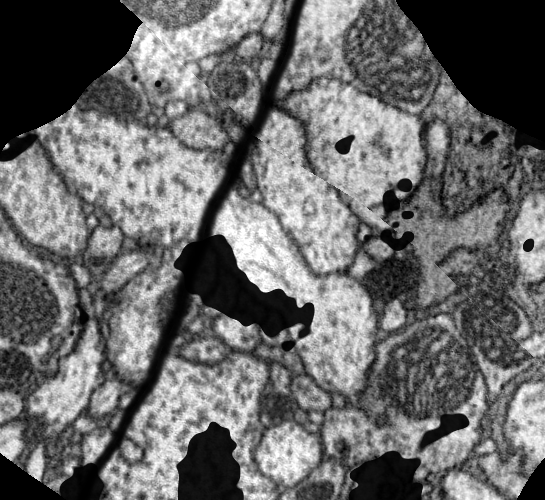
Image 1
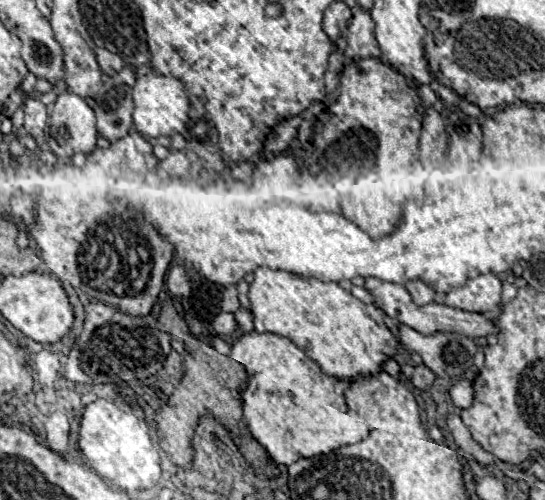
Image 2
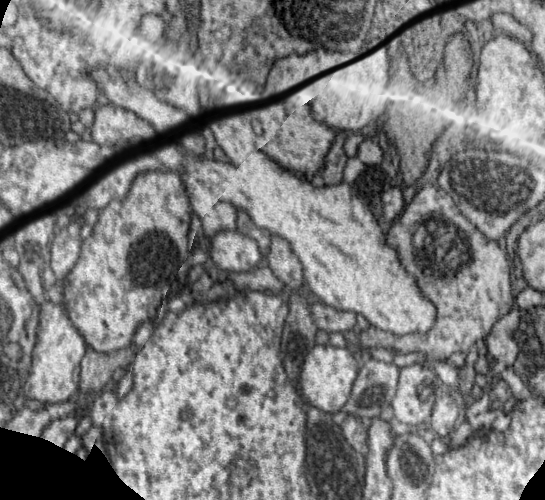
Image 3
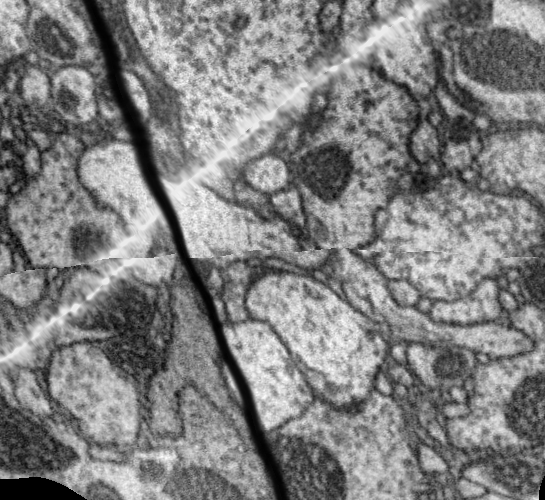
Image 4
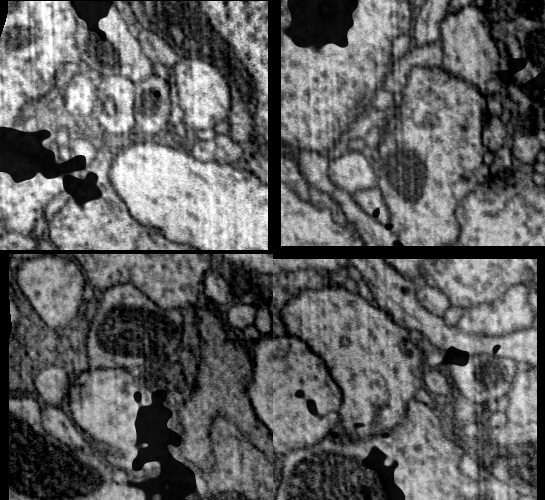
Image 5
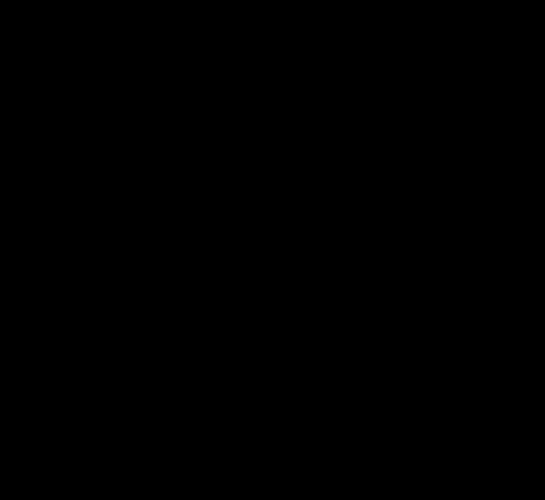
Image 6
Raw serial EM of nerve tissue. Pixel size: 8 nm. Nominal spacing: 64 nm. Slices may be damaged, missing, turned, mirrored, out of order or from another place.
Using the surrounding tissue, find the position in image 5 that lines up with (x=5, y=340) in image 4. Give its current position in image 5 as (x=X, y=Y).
(x=43, y=353)

